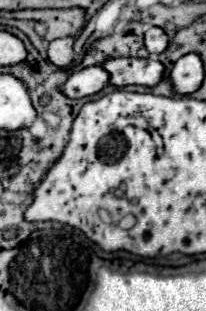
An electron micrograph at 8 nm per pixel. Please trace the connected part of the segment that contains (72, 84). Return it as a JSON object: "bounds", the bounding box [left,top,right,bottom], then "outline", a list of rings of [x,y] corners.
{"bounds":[62,65,108,99],"outline":[[[100,65],[96,67],[86,67],[82,71],[76,71],[70,75],[70,79],[62,85],[62,93],[78,99],[78,97],[88,97],[94,93],[100,93],[108,85],[108,71]]]}

